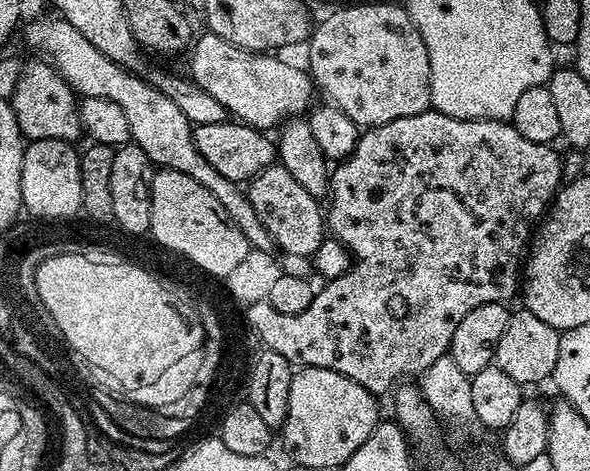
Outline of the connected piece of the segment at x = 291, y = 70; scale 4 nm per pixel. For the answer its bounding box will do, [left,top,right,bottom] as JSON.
[187,32,315,132]

